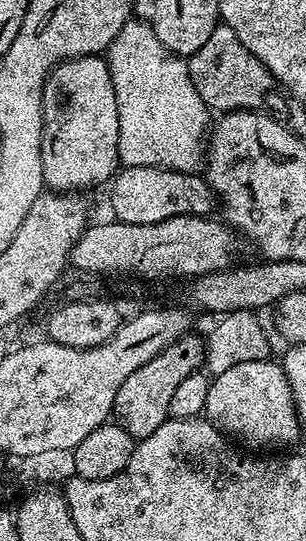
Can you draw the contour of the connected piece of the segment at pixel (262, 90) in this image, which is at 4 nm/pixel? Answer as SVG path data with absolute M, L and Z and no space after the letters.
M217 25L210 41L206 41L198 53L187 56L186 62L194 89L198 89L202 101L216 113L263 108L268 90L274 87L272 74L266 65L262 65L262 61L258 61L258 57L250 53L242 41L238 41L238 33L234 33L234 29L223 25Z

